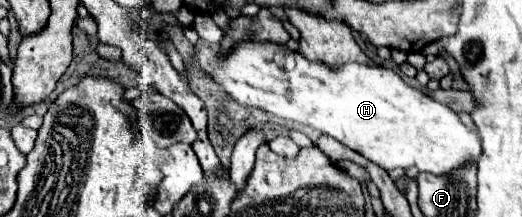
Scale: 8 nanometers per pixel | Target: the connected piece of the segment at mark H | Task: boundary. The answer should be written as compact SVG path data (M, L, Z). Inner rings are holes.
M241 42L229 56L217 58L209 48L199 46L195 52L197 64L211 74L221 88L235 98L243 106L255 106L269 114L295 120L301 124L309 124L323 134L333 136L341 144L349 146L351 150L363 154L373 164L381 166L383 170L393 168L411 168L415 166L419 172L431 172L435 176L451 174L467 166L469 162L477 162L481 156L481 140L477 132L469 130L461 120L459 114L451 108L435 102L421 90L405 84L393 70L381 66L363 66L363 64L345 64L339 70L327 68L321 62L309 62L299 52L291 52L287 46L269 44L269 42Z

